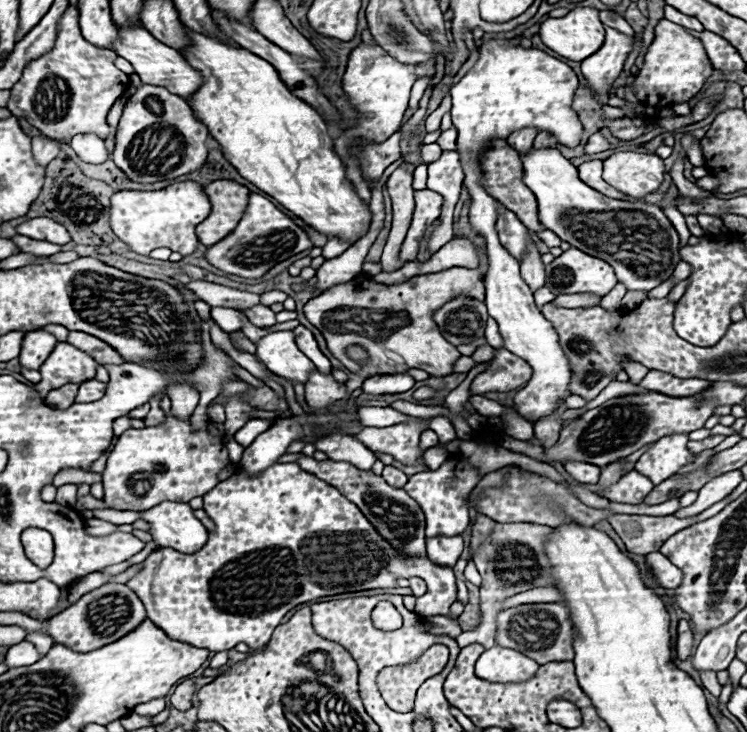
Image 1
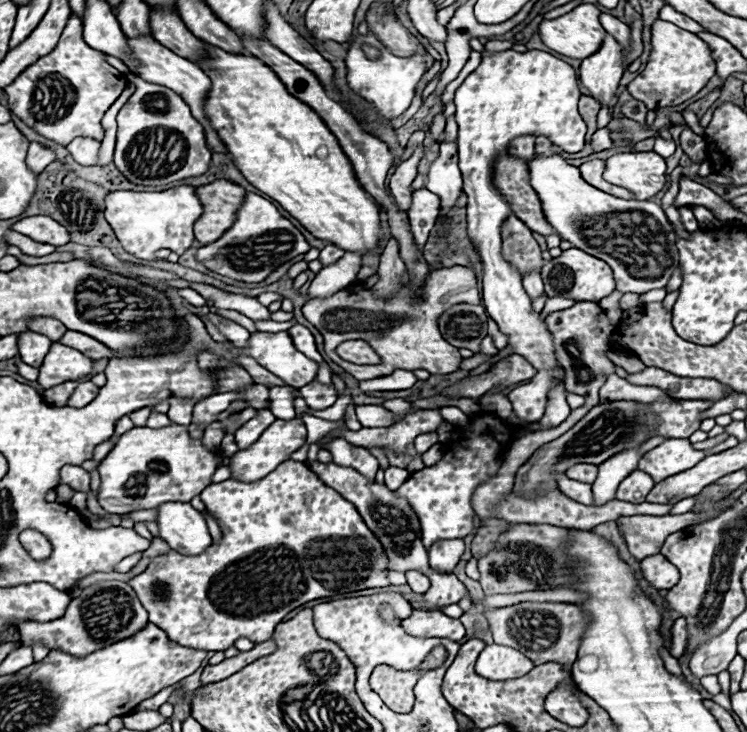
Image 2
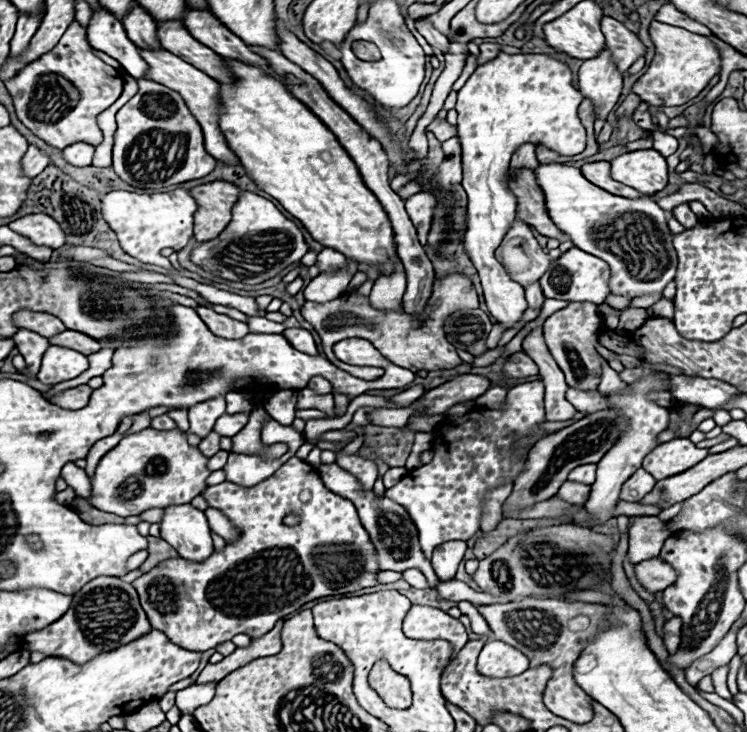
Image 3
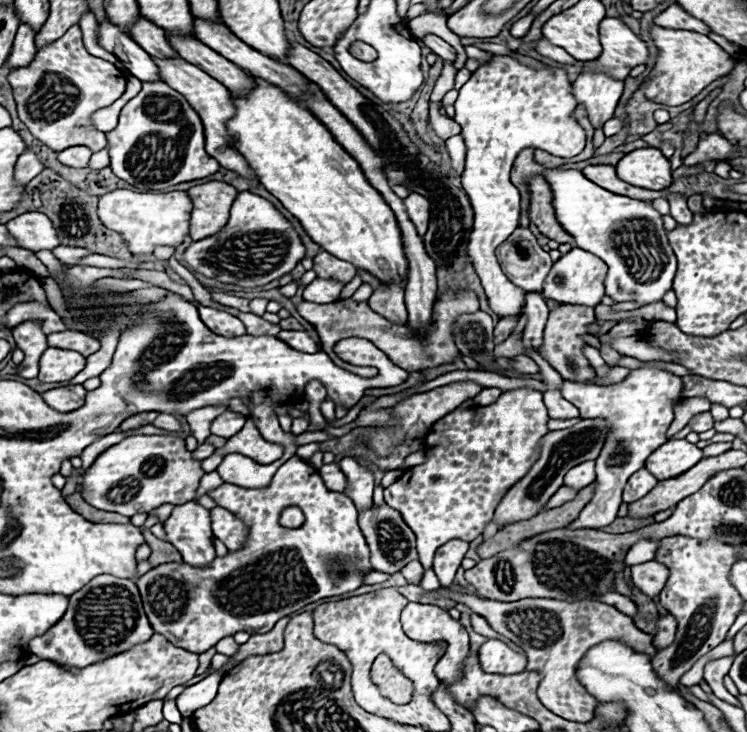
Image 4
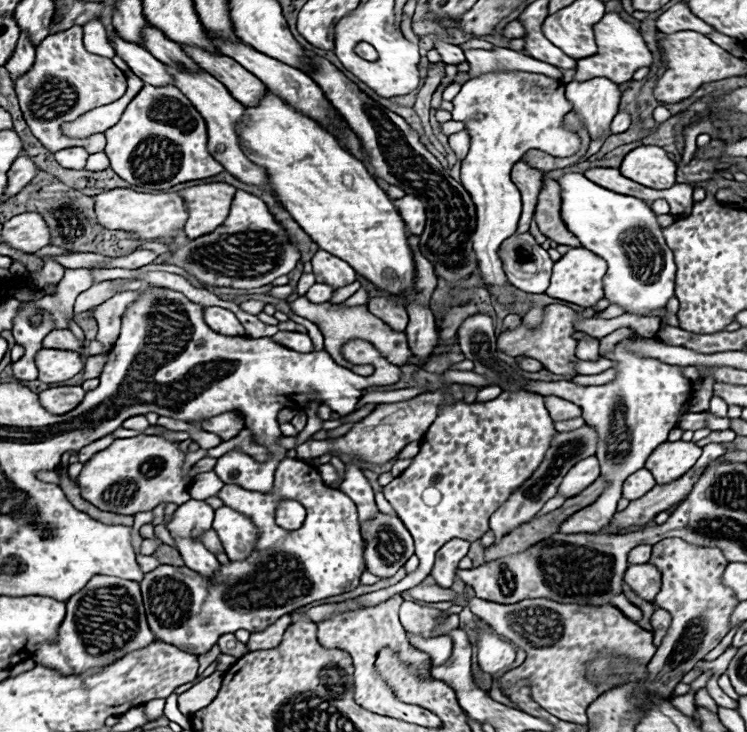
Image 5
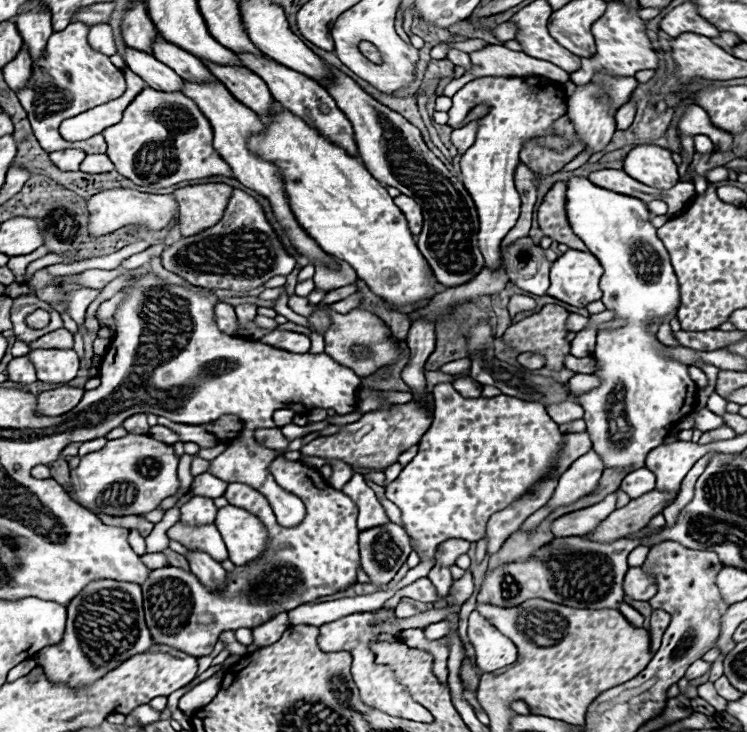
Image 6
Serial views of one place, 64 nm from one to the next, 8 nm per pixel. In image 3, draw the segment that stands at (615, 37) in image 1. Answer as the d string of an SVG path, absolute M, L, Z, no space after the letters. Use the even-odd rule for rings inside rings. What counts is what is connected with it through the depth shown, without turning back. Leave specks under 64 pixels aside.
M604 50L596 58L584 60L578 72L578 92L588 98L594 108L594 118L606 118L618 104L622 94L622 76L610 64L610 54Z

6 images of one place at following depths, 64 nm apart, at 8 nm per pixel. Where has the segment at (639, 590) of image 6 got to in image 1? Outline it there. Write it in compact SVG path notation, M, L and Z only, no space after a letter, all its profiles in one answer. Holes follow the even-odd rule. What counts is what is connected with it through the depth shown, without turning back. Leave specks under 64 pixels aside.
M652 552L650 556L646 556L646 562L648 562L650 576L662 588L678 588L678 584L682 582L682 570L676 568L674 564L670 564L670 560L666 560L666 556L662 556L660 552Z

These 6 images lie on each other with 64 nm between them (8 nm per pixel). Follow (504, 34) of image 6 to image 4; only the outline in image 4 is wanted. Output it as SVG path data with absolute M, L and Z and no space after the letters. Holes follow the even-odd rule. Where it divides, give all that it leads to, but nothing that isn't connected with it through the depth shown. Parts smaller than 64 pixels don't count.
M524 16L524 18L520 18L518 22L514 22L514 24L512 24L510 34L512 34L514 38L522 38L522 36L526 36L526 32L530 30L532 20L534 20L534 16Z

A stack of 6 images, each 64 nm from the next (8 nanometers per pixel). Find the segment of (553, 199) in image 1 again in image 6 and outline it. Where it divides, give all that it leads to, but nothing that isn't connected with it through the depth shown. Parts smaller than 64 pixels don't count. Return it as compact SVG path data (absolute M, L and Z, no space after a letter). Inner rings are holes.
M572 178L568 180L568 216L570 226L580 236L580 240L590 248L590 252L600 258L604 266L604 274L600 280L600 288L604 292L602 302L608 310L612 310L616 316L626 320L624 326L598 332L598 342L594 350L594 358L598 362L598 370L594 376L600 378L600 386L590 390L584 396L574 397L566 386L566 391L574 402L582 404L584 408L584 422L586 432L590 432L590 440L594 442L594 450L602 456L606 468L632 468L644 466L644 458L650 450L662 444L664 436L668 436L670 428L686 414L694 410L698 386L688 374L688 366L680 364L678 360L670 360L662 356L660 342L656 338L656 332L650 332L650 322L658 320L662 324L664 316L670 312L676 312L680 306L680 286L678 278L672 270L670 256L658 240L656 228L650 224L650 212L648 208L632 196L624 196L606 188L594 186L588 178Z

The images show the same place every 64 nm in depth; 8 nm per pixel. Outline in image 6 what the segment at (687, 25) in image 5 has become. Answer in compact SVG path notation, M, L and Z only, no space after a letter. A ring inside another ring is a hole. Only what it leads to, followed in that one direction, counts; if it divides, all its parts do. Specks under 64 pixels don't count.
M686 2L670 10L660 22L660 28L670 36L678 36L682 32L702 32L710 38L720 36L720 30L698 14L698 6L694 2Z

